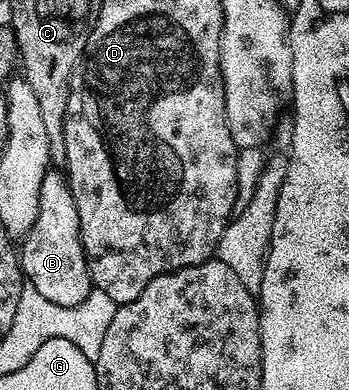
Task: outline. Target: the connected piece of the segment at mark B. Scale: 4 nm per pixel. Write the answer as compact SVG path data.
M46 171L43 183L39 187L39 215L35 215L35 223L25 234L19 245L19 264L24 280L43 295L43 299L51 299L51 303L59 303L59 307L75 307L82 305L89 298L91 282L89 268L81 242L79 227L79 211L75 211L75 199L71 195L71 187L64 172Z

